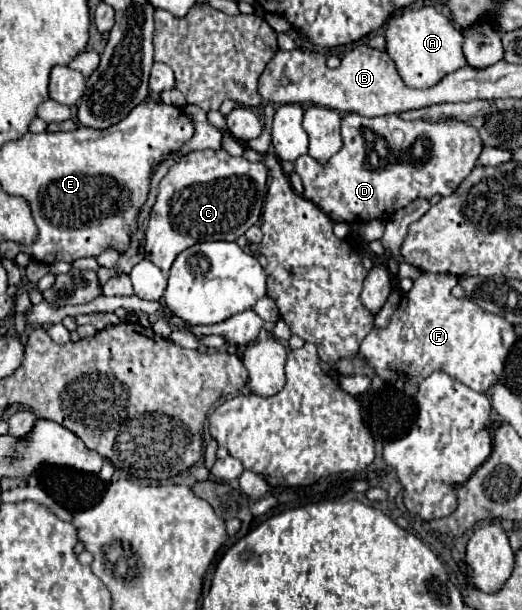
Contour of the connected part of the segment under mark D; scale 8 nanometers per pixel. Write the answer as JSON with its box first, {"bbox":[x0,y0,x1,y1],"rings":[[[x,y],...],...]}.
{"bbox":[295,113,483,221],"rings":[[[347,113],[341,123],[341,137],[343,147],[325,163],[317,163],[311,155],[301,155],[295,159],[295,173],[303,181],[303,195],[313,201],[333,221],[387,221],[395,211],[407,207],[415,199],[431,199],[433,195],[451,195],[459,183],[471,173],[475,161],[483,149],[477,129],[469,127],[461,121],[439,121],[427,123],[419,121],[403,121],[397,115],[383,115],[383,117],[363,117],[359,113]]]}

